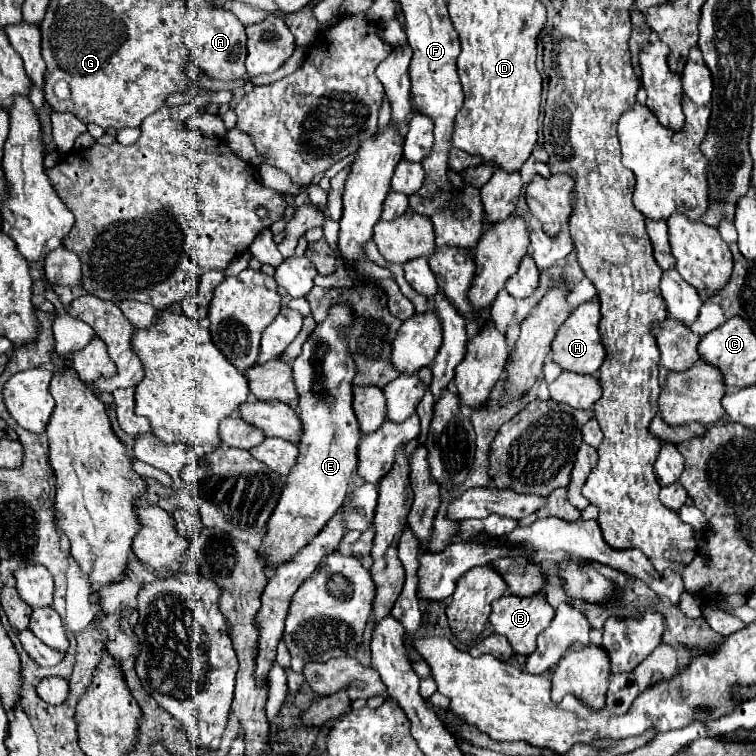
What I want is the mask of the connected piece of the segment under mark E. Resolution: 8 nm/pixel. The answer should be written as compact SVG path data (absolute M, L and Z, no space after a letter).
M334 304L328 310L328 316L324 322L316 324L312 334L302 346L302 354L294 360L294 382L296 390L300 394L300 420L302 420L302 440L298 444L300 456L296 460L296 466L286 478L284 492L278 500L278 506L274 508L270 520L268 520L268 532L264 536L264 542L260 546L260 556L270 560L272 566L280 566L288 562L300 548L304 548L324 526L326 522L336 514L336 510L344 504L352 474L358 468L358 440L360 440L360 426L352 410L352 380L356 376L354 360L350 358L350 350L346 346L346 334L350 332L350 326L354 324L354 312L348 304Z

